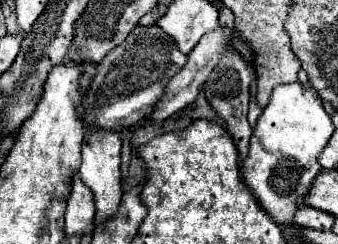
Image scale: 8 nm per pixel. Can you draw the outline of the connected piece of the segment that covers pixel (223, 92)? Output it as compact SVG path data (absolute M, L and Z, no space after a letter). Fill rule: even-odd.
M228 55L228 57L224 57L224 61L220 61L216 65L216 69L212 69L212 73L208 75L208 79L204 83L206 101L216 111L216 115L224 121L228 133L232 135L232 139L234 139L234 143L238 147L240 159L244 159L248 155L248 141L252 137L252 129L250 129L248 119L246 119L248 103L250 103L250 93L248 93L250 79L252 79L252 73L248 71L246 63L238 55Z

